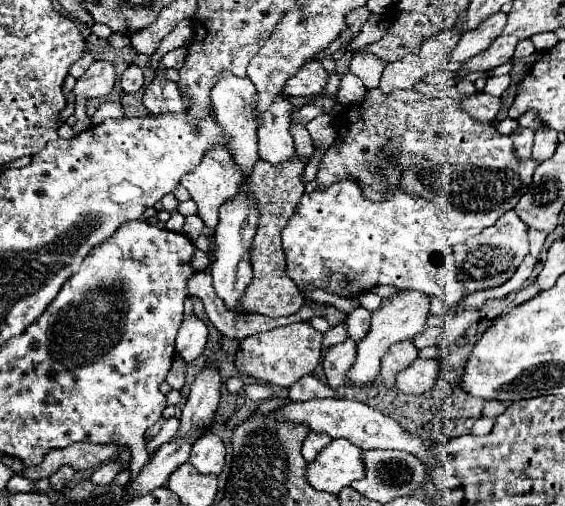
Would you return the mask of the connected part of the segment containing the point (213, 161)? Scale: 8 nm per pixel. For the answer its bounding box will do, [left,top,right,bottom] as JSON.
[181,147,241,265]

